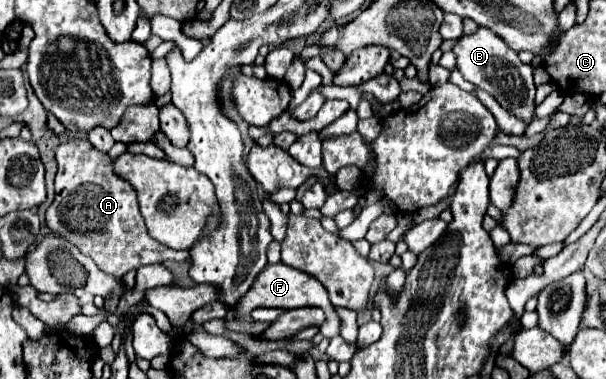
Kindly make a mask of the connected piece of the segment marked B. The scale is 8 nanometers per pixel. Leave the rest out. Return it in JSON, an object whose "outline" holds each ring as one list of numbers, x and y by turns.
{"outline":[[478,26,474,34,460,36,452,52,456,54,456,68,462,72,466,80,492,94,506,110,510,110,518,118,522,120,534,118,536,86,532,82,532,66,524,64,500,36,496,36,490,28]]}

